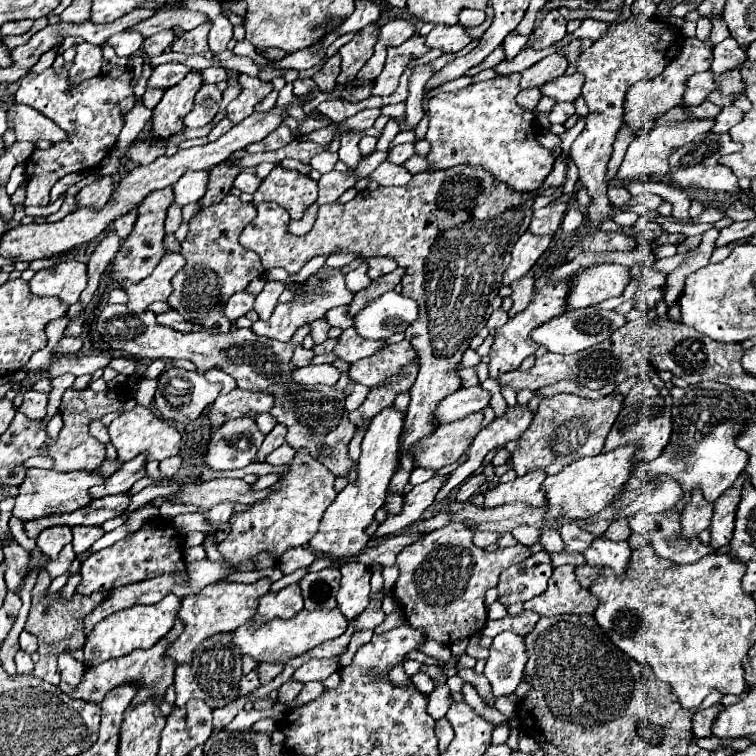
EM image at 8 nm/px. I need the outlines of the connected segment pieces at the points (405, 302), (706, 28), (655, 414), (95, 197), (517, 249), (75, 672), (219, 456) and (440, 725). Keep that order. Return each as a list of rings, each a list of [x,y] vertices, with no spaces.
[[[384,293],[382,299],[372,301],[354,317],[354,325],[360,335],[368,339],[388,339],[396,333],[404,333],[410,323],[418,319],[418,303],[400,293]]]
[[[700,17],[697,21],[696,27],[696,37],[701,40],[705,41],[708,39],[712,29],[712,24],[707,17]]]
[[[658,395],[658,397],[624,407],[620,411],[616,423],[612,425],[610,435],[606,437],[604,451],[612,451],[612,449],[616,449],[624,443],[630,443],[630,441],[642,441],[642,449],[636,453],[636,461],[656,459],[664,451],[664,447],[668,445],[670,435],[672,435],[672,413],[670,411],[672,411],[672,397],[670,395],[666,395],[666,397]]]
[[[104,175],[100,179],[96,179],[94,183],[86,185],[78,195],[76,201],[78,205],[88,205],[88,207],[104,207],[104,203],[108,203],[110,195],[114,191],[114,179],[110,175]]]
[[[526,231],[512,249],[512,261],[504,273],[502,283],[510,285],[512,281],[526,275],[532,269],[532,265],[538,261],[538,257],[548,249],[550,241],[552,241],[552,235],[538,237],[538,235],[532,235],[530,231]]]
[[[64,653],[60,655],[58,659],[58,669],[60,669],[60,675],[62,675],[62,681],[66,681],[70,687],[76,687],[82,683],[82,675],[84,675],[84,665],[82,661],[78,661],[76,657]]]
[[[254,419],[226,421],[212,433],[206,461],[216,471],[240,469],[252,463],[264,435]]]
[[[446,717],[436,721],[436,737],[438,737],[438,741],[440,741],[440,751],[444,751],[444,749],[450,745],[450,741],[454,739],[452,725],[450,725],[450,721],[448,721]]]

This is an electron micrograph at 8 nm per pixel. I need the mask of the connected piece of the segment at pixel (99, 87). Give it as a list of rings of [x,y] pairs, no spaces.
[[[48,67],[42,73],[28,73],[20,81],[20,89],[16,91],[16,103],[24,103],[54,123],[58,123],[66,135],[68,141],[54,143],[50,149],[34,151],[24,167],[26,167],[26,207],[28,205],[48,205],[50,203],[50,189],[58,179],[62,179],[68,173],[80,173],[90,171],[100,165],[100,161],[114,149],[114,143],[124,127],[124,115],[134,107],[134,93],[132,93],[132,75],[126,71],[118,79],[110,79],[104,75],[92,77],[84,83],[70,83],[68,71],[60,69],[54,71]]]

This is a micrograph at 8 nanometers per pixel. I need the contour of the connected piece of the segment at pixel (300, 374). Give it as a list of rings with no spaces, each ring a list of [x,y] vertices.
[[[308,365],[302,369],[294,369],[294,379],[302,385],[336,385],[336,381],[340,379],[340,371],[334,365]]]

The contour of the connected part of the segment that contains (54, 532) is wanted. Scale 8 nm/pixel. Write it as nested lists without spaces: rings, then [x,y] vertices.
[[[56,525],[56,527],[48,527],[44,529],[36,543],[42,549],[42,553],[46,553],[50,559],[56,559],[58,553],[62,551],[64,545],[68,545],[72,541],[72,531],[68,525]]]

